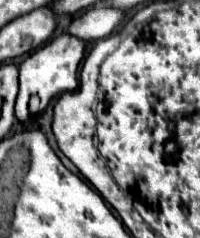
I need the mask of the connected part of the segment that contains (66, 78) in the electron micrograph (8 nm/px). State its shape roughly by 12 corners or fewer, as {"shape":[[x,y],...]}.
{"shape":[[60,34],[20,64],[16,120],[76,90],[86,42]]}

